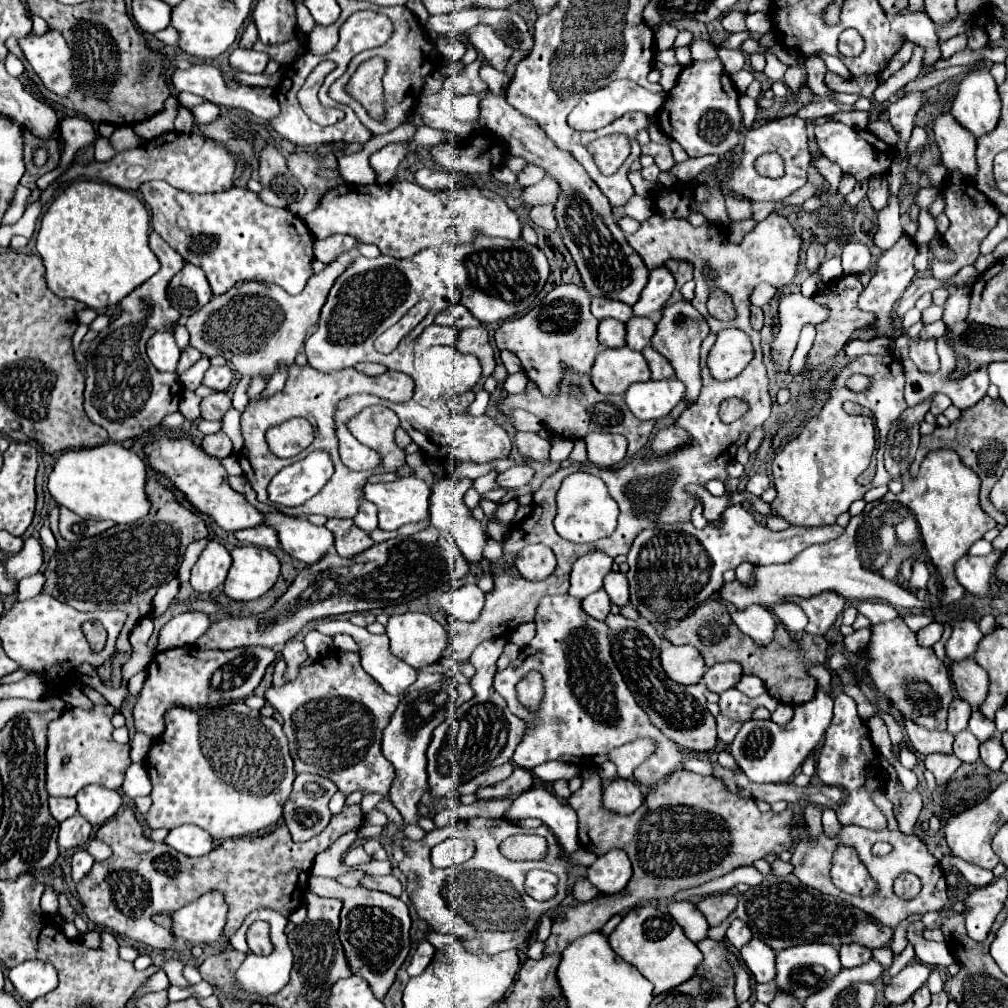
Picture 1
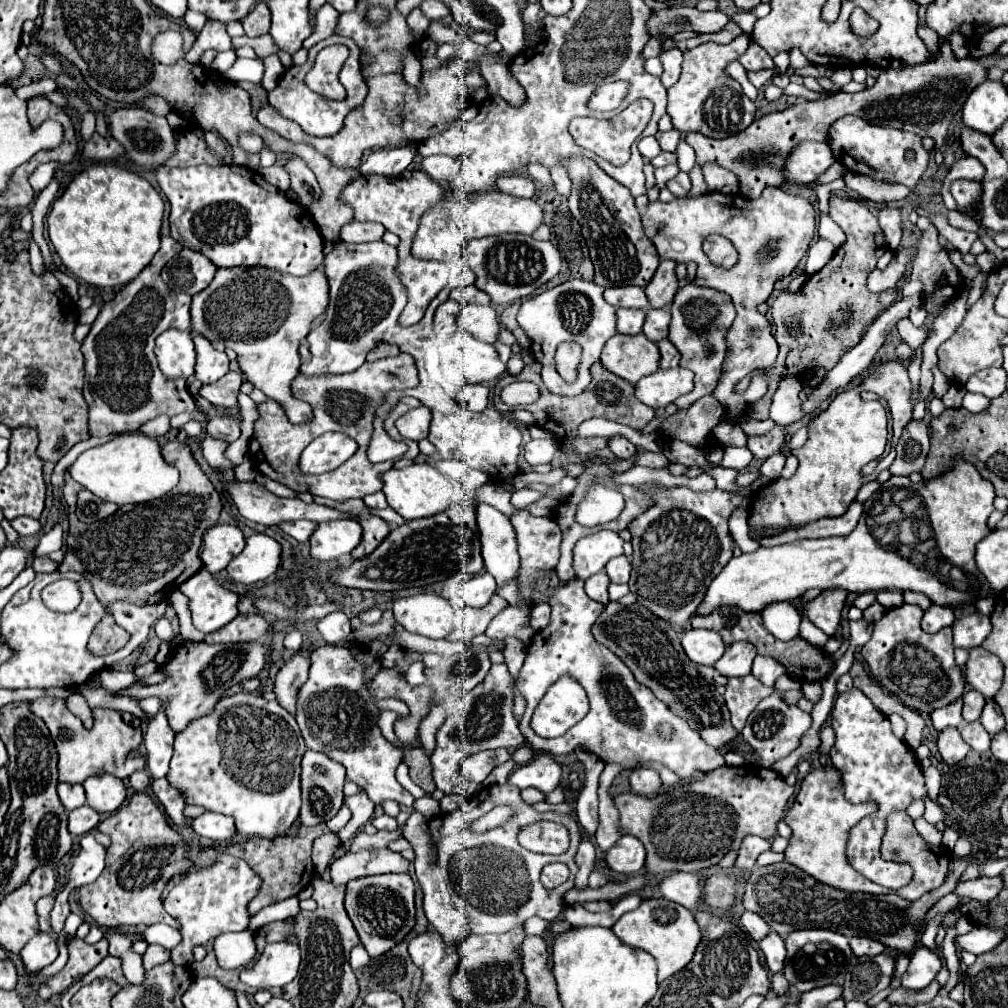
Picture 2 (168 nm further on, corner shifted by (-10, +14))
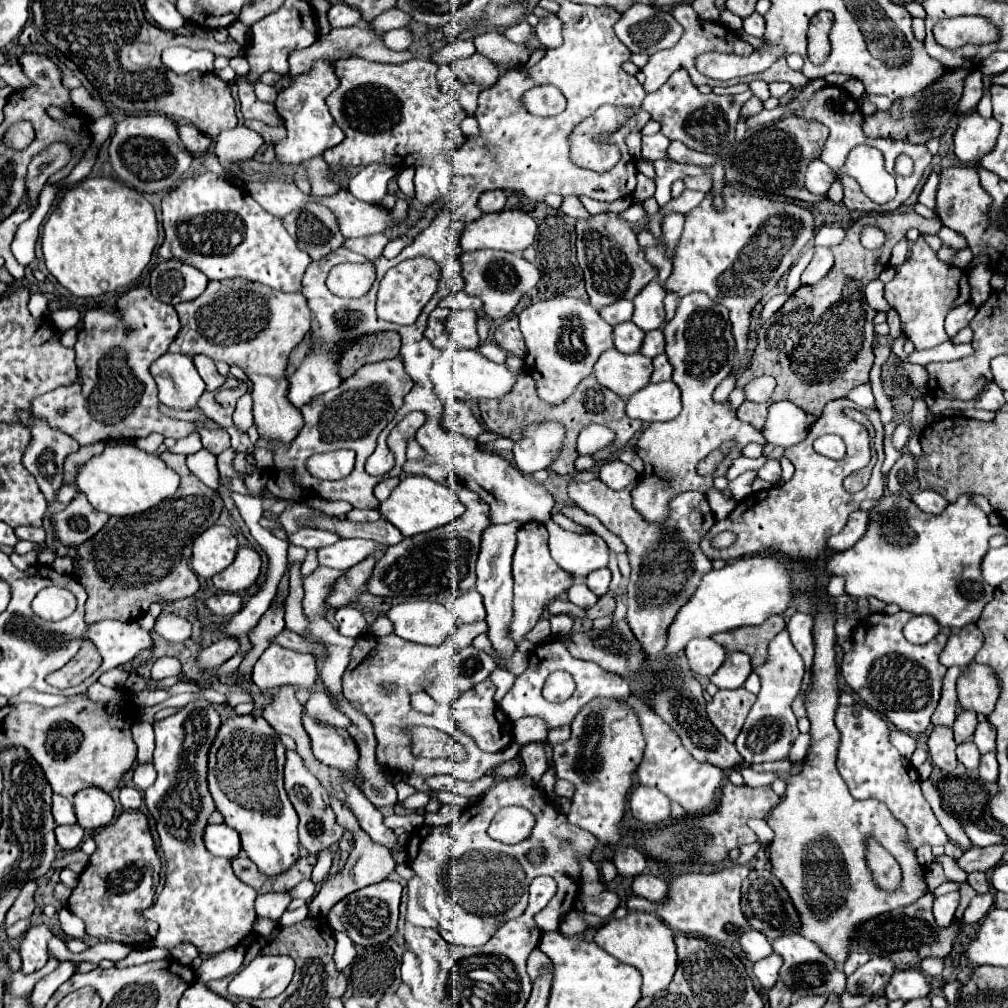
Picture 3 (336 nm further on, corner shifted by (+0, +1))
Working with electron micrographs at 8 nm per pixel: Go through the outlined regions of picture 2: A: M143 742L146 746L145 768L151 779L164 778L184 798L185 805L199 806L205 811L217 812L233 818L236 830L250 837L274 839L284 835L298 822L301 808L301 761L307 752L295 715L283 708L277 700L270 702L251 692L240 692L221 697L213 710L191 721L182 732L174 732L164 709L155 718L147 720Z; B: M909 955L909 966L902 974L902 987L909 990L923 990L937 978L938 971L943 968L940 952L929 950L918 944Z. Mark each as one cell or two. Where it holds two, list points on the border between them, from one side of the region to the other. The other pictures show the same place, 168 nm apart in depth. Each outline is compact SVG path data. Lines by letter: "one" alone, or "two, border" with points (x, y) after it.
A: two, border (176, 733), (171, 755), (166, 776)
B: one

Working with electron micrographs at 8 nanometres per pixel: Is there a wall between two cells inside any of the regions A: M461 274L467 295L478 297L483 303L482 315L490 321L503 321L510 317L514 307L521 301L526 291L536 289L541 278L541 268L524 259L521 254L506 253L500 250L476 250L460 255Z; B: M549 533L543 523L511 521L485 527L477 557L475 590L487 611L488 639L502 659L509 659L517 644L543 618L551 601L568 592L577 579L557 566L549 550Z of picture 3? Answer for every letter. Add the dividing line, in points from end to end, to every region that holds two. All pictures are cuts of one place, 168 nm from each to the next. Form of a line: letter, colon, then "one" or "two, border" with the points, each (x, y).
A: one
B: two, border (523, 525), (516, 532), (511, 563), (512, 616), (508, 624), (508, 635), (517, 643)

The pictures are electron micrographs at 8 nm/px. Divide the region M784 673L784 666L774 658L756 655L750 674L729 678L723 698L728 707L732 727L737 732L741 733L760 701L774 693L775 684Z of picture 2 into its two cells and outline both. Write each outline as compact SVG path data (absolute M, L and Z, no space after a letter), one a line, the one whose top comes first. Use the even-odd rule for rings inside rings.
M756 655L753 660L751 673L765 686L775 686L778 678L784 676L785 668L780 662L770 656Z
M752 673L729 678L727 683L723 698L728 707L732 727L741 733L752 711L760 705L763 698L774 693L775 686L765 686Z

